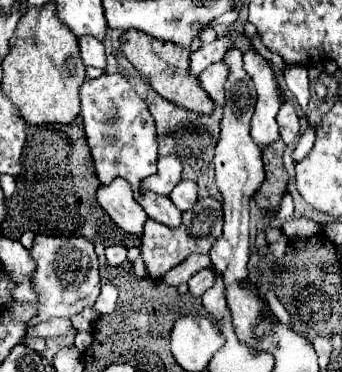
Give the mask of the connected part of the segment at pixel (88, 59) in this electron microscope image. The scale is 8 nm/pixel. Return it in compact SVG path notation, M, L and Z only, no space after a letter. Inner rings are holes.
M86 35L86 37L80 37L78 39L80 43L80 55L82 55L82 61L84 65L92 65L92 67L106 67L106 57L104 57L104 45L92 37L92 35Z

